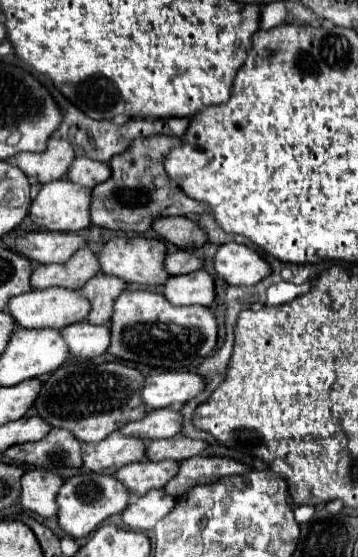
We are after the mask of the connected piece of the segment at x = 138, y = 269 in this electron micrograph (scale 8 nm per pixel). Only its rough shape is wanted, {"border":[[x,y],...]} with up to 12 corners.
{"border":[[117,235],[97,253],[101,271],[159,287],[165,243]]}

